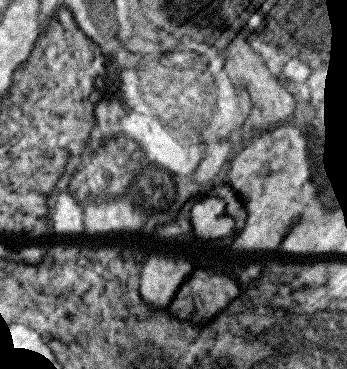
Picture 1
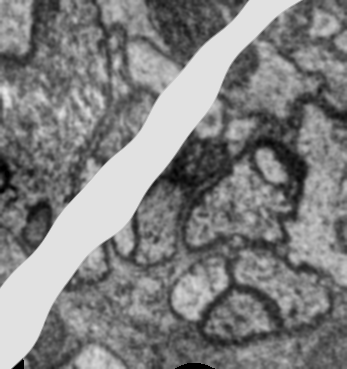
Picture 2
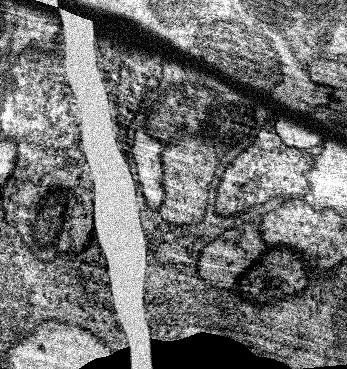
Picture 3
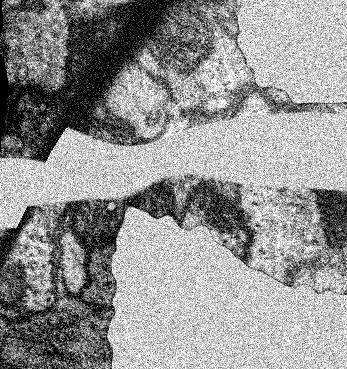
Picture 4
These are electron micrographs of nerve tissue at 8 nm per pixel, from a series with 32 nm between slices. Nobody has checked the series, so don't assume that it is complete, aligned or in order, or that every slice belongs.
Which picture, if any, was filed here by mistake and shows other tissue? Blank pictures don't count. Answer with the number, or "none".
none

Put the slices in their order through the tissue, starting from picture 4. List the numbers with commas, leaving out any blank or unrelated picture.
4, 2, 3, 1

